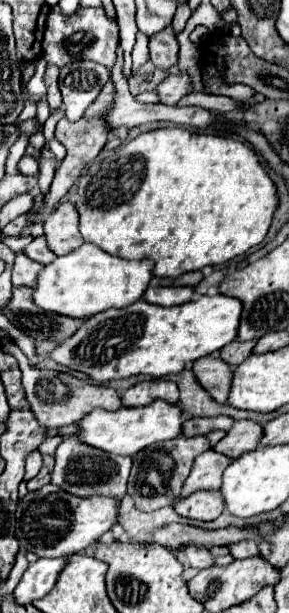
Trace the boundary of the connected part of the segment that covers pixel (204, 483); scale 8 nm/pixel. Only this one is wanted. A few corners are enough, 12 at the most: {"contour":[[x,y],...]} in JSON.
{"contour":[[213,450],[197,456],[179,498],[219,490],[231,460]]}

